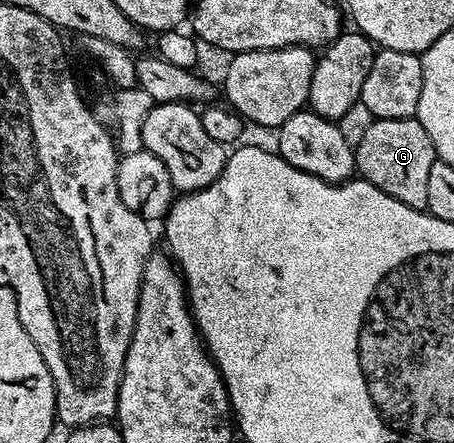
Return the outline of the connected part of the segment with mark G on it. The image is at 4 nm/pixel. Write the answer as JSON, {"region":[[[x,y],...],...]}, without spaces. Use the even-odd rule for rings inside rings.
{"region":[[[374,119],[362,131],[354,147],[354,166],[361,178],[376,189],[396,197],[404,205],[426,211],[428,205],[428,173],[435,161],[434,146],[419,119]]]}

